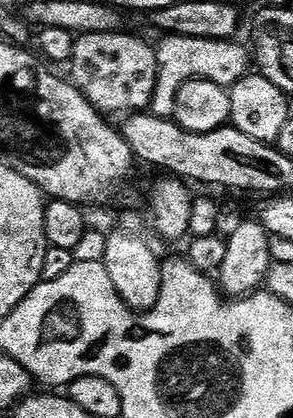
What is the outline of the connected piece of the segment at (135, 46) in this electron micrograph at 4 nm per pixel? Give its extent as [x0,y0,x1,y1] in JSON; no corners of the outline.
[71,33,156,116]

